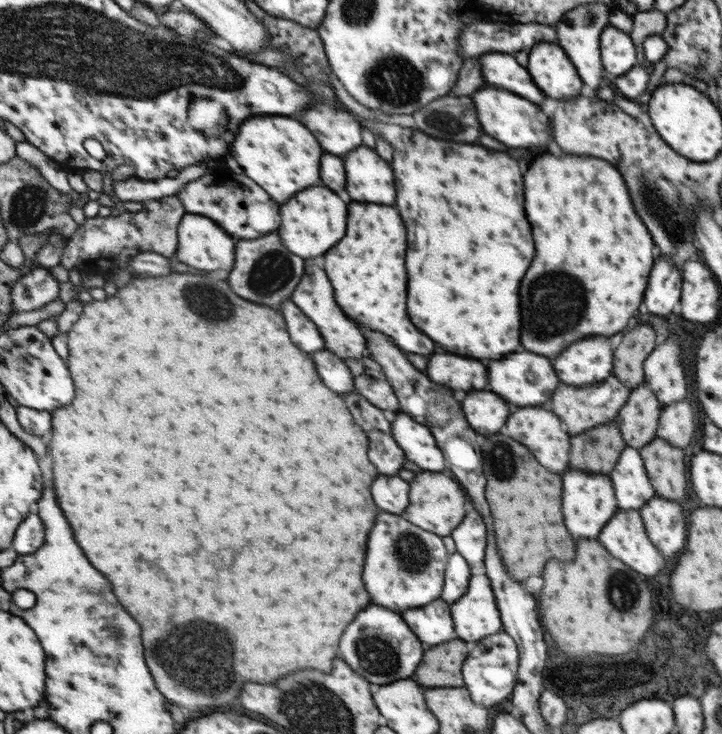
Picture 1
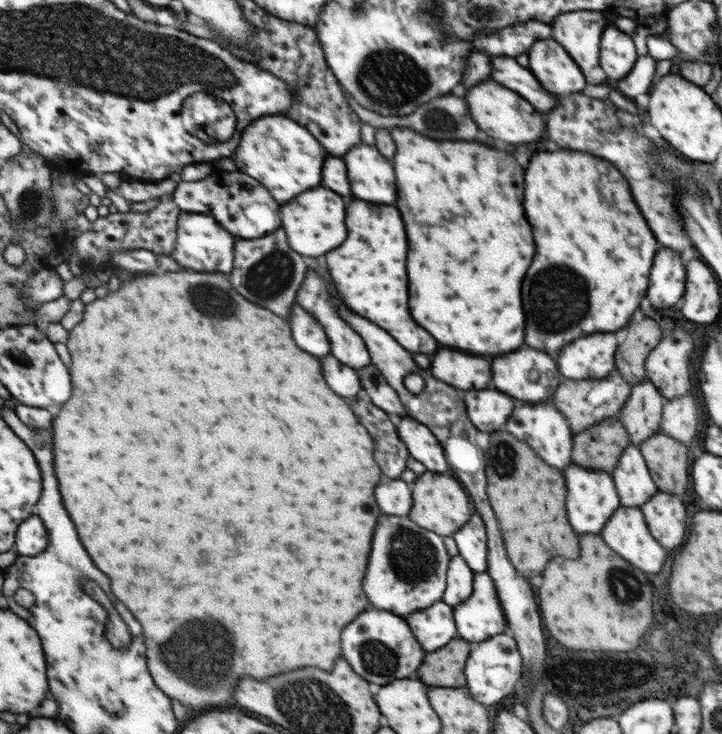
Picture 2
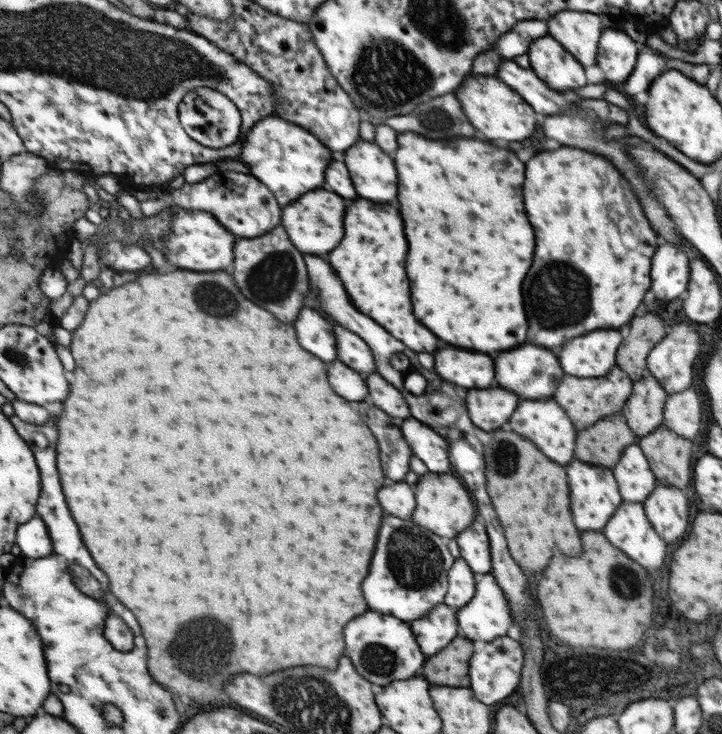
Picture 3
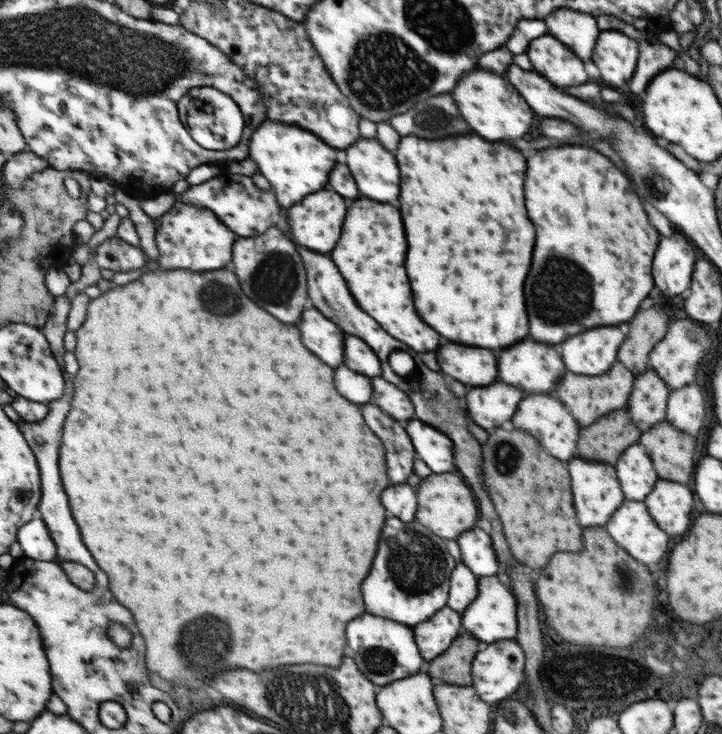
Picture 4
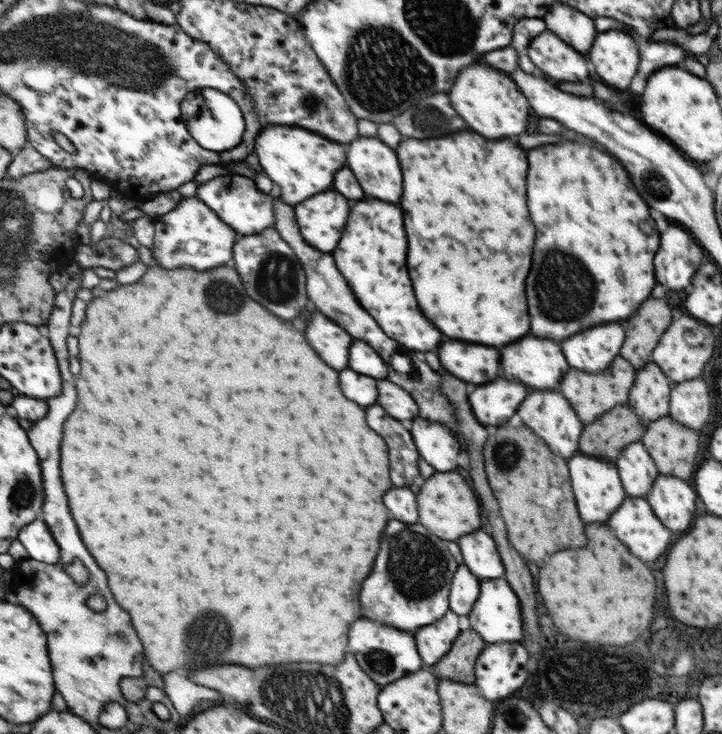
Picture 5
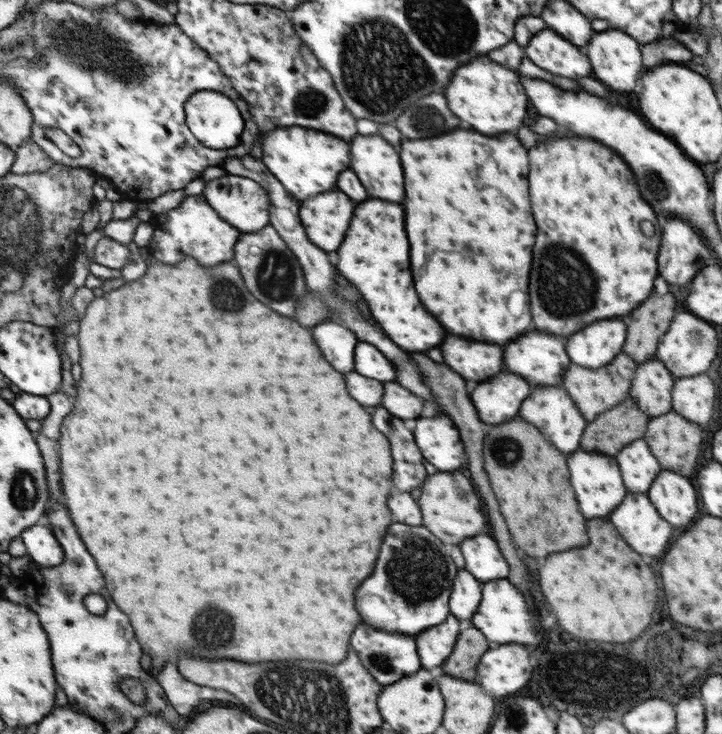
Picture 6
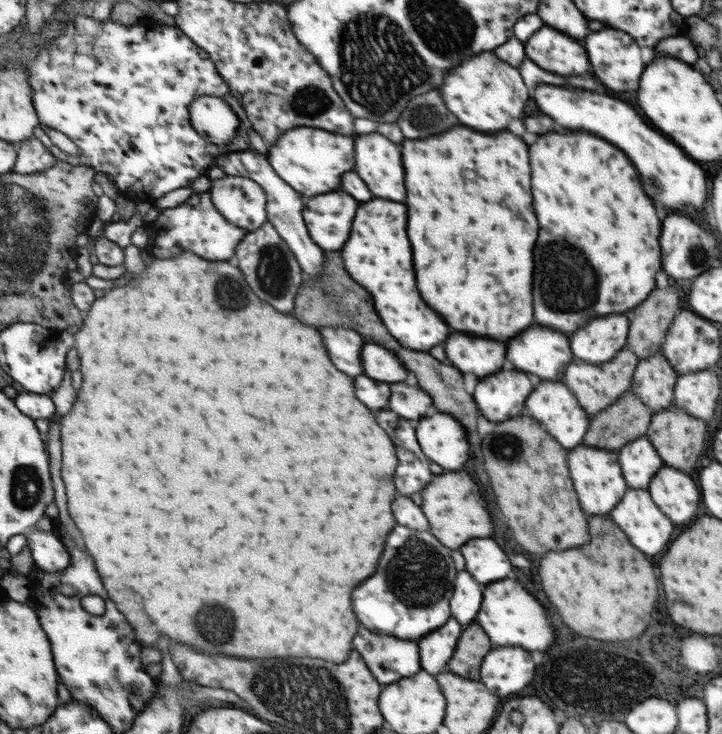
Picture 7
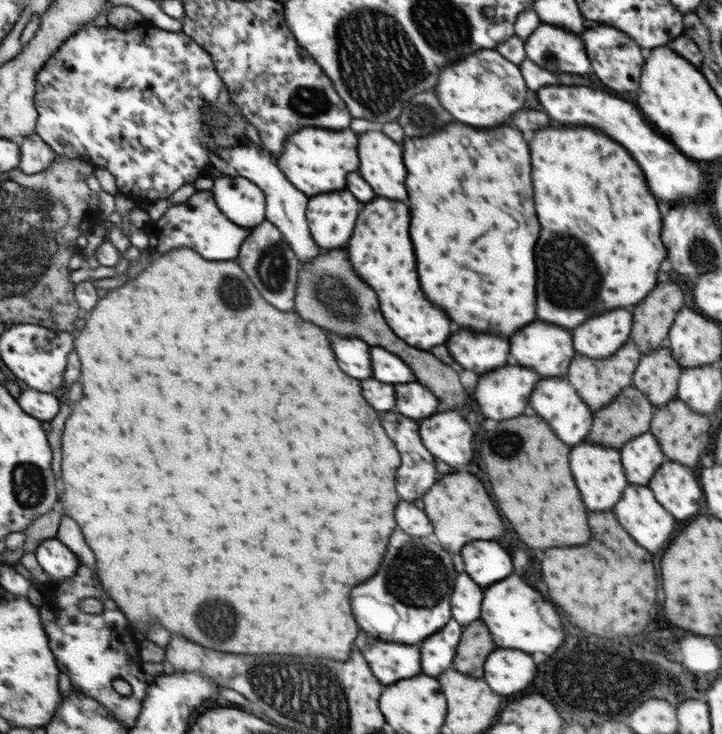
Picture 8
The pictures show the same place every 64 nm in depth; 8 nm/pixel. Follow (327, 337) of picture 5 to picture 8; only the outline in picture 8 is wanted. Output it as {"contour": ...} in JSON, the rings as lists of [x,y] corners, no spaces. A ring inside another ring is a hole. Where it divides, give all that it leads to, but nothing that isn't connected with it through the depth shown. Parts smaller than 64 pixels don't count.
{"contour":[[[327,332],[327,336],[331,336],[331,344],[335,344],[335,356],[339,356],[339,364],[343,364],[343,372],[347,372],[347,376],[355,376],[357,380],[361,378],[369,378],[372,365],[369,366],[369,356],[367,356],[367,343],[359,337],[337,336]]]}

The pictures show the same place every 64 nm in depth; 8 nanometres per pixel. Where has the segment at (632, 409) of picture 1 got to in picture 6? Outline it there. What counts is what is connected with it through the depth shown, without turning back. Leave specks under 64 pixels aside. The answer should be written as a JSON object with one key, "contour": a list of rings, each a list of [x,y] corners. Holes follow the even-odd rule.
{"contour":[[[655,358],[637,365],[629,396],[638,402],[649,418],[665,415],[672,410],[669,408],[669,392],[671,392],[673,378],[671,372],[662,361]]]}

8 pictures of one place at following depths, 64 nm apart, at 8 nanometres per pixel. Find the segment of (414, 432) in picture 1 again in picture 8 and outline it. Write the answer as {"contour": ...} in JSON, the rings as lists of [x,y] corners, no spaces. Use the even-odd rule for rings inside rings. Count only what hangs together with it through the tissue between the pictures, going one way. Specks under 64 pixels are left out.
{"contour":[[[463,410],[435,412],[423,419],[419,432],[421,430],[423,430],[422,444],[427,444],[427,449],[430,450],[431,456],[435,456],[435,460],[441,460],[451,468],[459,468],[469,462],[473,430],[469,428],[469,424],[463,418]]]}

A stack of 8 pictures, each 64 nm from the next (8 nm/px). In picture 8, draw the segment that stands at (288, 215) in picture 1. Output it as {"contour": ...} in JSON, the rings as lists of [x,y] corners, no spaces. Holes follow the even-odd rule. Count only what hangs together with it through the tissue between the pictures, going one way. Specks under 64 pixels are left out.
{"contour":[[[339,190],[339,192],[327,192],[327,194],[319,194],[319,196],[313,196],[309,200],[309,210],[306,212],[307,218],[309,218],[311,237],[315,241],[315,244],[321,250],[341,248],[349,238],[351,234],[351,228],[353,228],[353,222],[355,222],[355,216],[359,212],[363,204],[359,204],[349,192],[345,190]]]}

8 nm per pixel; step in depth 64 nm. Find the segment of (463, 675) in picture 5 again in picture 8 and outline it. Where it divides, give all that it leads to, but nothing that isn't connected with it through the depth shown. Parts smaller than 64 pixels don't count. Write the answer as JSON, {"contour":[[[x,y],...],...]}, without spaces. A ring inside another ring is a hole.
{"contour":[[[480,619],[474,620],[465,626],[462,639],[459,640],[459,656],[455,656],[457,672],[467,672],[467,676],[481,678],[481,666],[485,656],[493,650],[493,638],[490,630]]]}

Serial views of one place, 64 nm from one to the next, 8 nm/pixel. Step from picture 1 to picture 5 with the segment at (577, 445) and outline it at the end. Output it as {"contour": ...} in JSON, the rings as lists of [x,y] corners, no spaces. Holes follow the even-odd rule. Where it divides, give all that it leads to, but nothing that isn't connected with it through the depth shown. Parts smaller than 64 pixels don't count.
{"contour":[[[628,404],[614,407],[587,424],[579,439],[579,453],[615,461],[627,444],[641,440],[646,425]]]}

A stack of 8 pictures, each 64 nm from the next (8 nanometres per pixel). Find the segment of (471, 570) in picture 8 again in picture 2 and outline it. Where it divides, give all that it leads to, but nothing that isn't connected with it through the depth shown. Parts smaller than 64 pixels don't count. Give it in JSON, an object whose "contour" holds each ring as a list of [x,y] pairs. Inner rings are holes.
{"contour":[[[477,514],[471,516],[471,520],[467,520],[467,524],[459,527],[459,532],[455,531],[450,537],[456,544],[457,554],[474,573],[487,570],[485,528]]]}

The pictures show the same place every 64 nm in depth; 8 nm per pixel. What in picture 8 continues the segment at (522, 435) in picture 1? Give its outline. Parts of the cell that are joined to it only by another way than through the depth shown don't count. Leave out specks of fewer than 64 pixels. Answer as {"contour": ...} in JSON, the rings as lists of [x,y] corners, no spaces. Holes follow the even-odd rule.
{"contour":[[[565,376],[539,380],[539,388],[535,388],[531,394],[528,406],[530,412],[533,410],[537,416],[541,416],[554,429],[554,432],[559,432],[559,436],[563,436],[563,444],[575,446],[575,444],[583,442],[583,438],[589,435],[590,406],[582,400],[577,390]]]}

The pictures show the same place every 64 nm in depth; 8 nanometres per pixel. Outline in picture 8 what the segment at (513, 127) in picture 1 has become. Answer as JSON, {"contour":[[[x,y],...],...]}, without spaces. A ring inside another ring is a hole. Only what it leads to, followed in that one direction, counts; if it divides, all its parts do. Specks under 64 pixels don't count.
{"contour":[[[495,49],[471,52],[467,60],[449,64],[439,72],[439,88],[435,94],[441,106],[459,122],[475,128],[495,128],[505,124],[525,102],[525,84],[515,64],[503,60]]]}

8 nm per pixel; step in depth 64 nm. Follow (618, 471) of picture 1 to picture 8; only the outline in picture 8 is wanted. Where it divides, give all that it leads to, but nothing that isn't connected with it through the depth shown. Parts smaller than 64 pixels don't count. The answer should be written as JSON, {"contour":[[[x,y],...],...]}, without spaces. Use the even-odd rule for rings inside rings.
{"contour":[[[649,430],[634,436],[621,446],[622,468],[627,468],[626,480],[631,484],[646,486],[666,460],[657,438]]]}

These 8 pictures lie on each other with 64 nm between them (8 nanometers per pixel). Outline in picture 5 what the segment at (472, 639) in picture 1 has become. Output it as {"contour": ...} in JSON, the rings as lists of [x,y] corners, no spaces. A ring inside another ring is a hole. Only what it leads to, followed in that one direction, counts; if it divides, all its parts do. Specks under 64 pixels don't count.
{"contour":[[[504,578],[499,579],[483,579],[479,583],[479,596],[471,611],[465,616],[465,627],[471,628],[473,632],[477,632],[482,640],[489,642],[515,642],[515,640],[523,639],[521,636],[521,604],[515,598],[517,594],[510,587]]]}

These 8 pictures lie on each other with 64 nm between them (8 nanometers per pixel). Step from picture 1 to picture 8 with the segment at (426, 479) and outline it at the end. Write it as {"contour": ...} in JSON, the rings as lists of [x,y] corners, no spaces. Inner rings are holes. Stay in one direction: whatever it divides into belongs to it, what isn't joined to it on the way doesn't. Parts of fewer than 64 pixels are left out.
{"contour":[[[443,474],[439,484],[435,484],[435,488],[423,496],[423,512],[435,520],[435,536],[439,544],[452,553],[461,551],[471,540],[493,540],[503,532],[503,524],[491,500],[487,498],[479,480],[471,474]]]}

